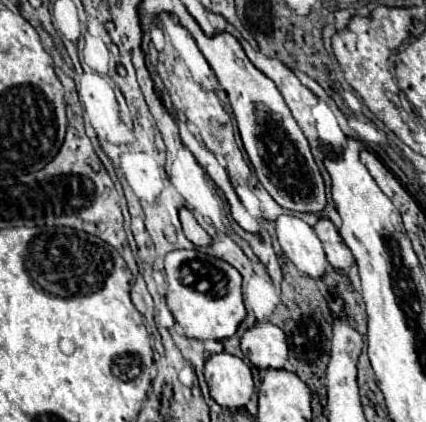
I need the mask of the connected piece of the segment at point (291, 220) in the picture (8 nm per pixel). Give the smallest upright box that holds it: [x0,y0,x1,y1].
[274,213,328,279]

